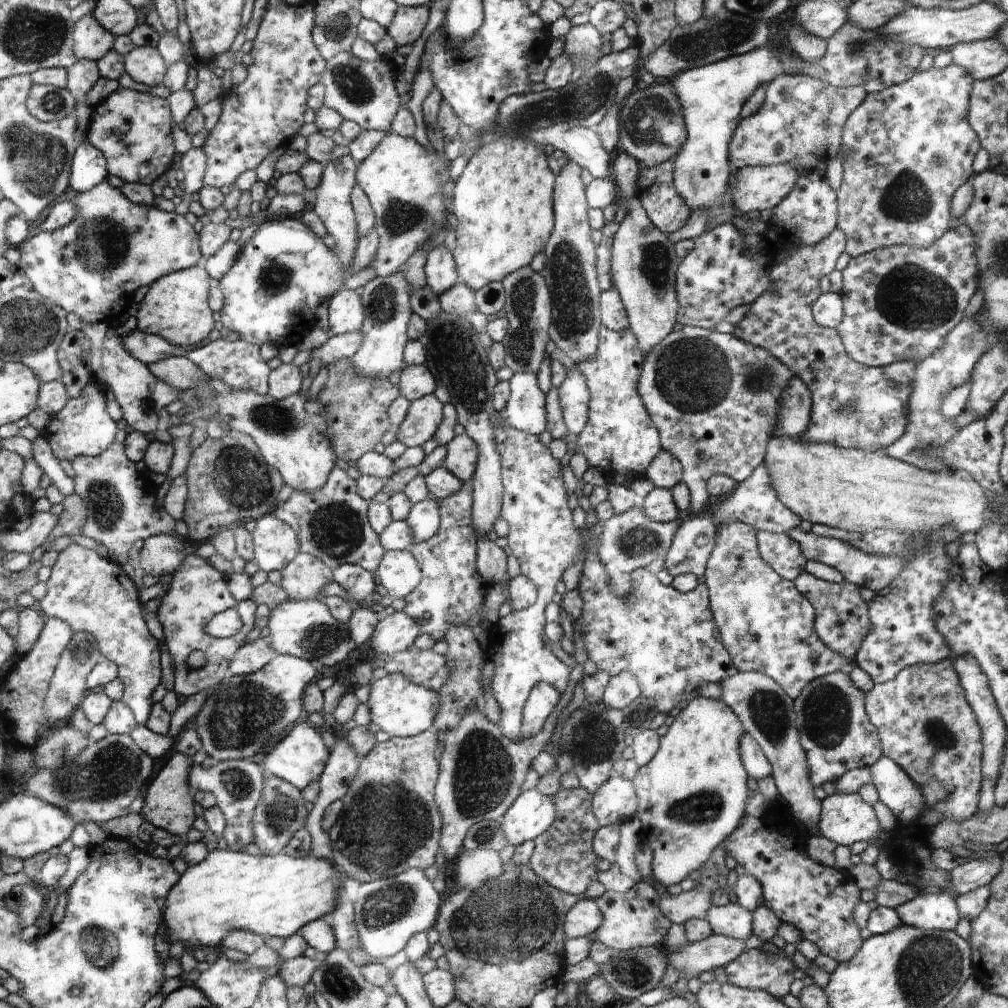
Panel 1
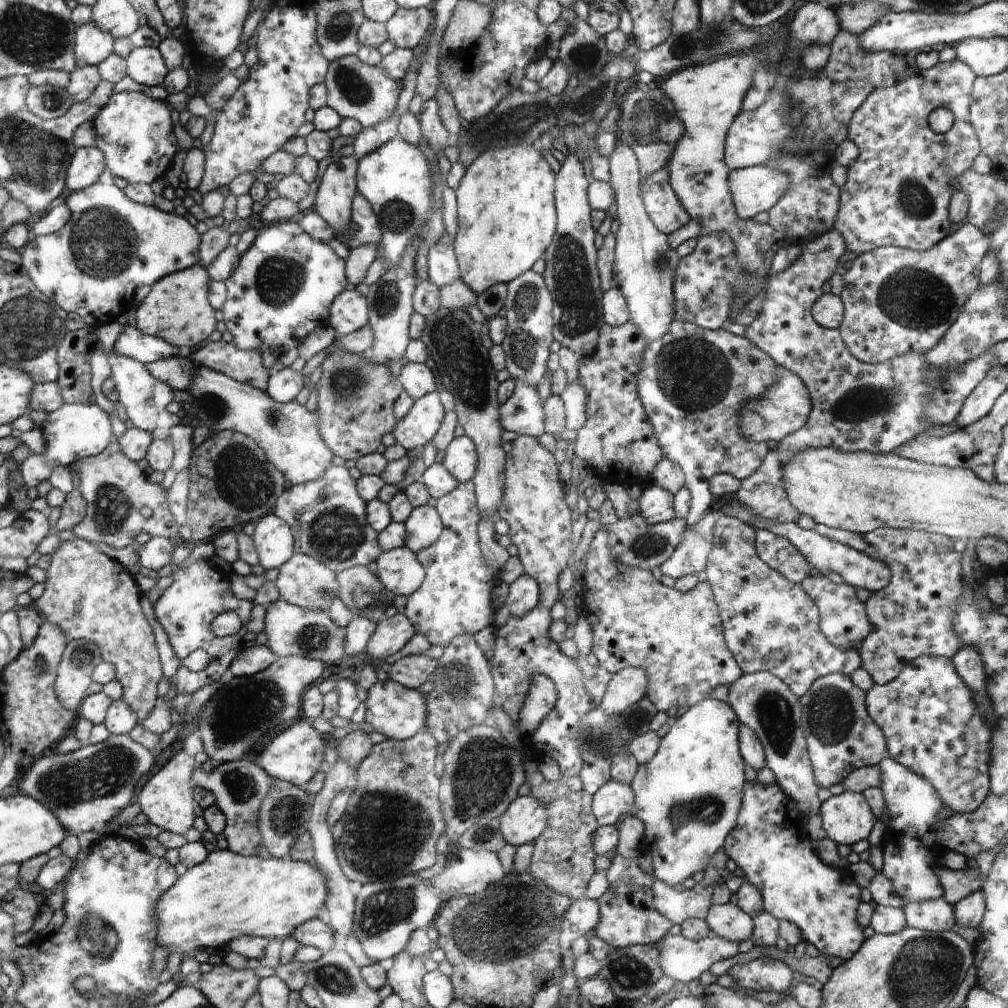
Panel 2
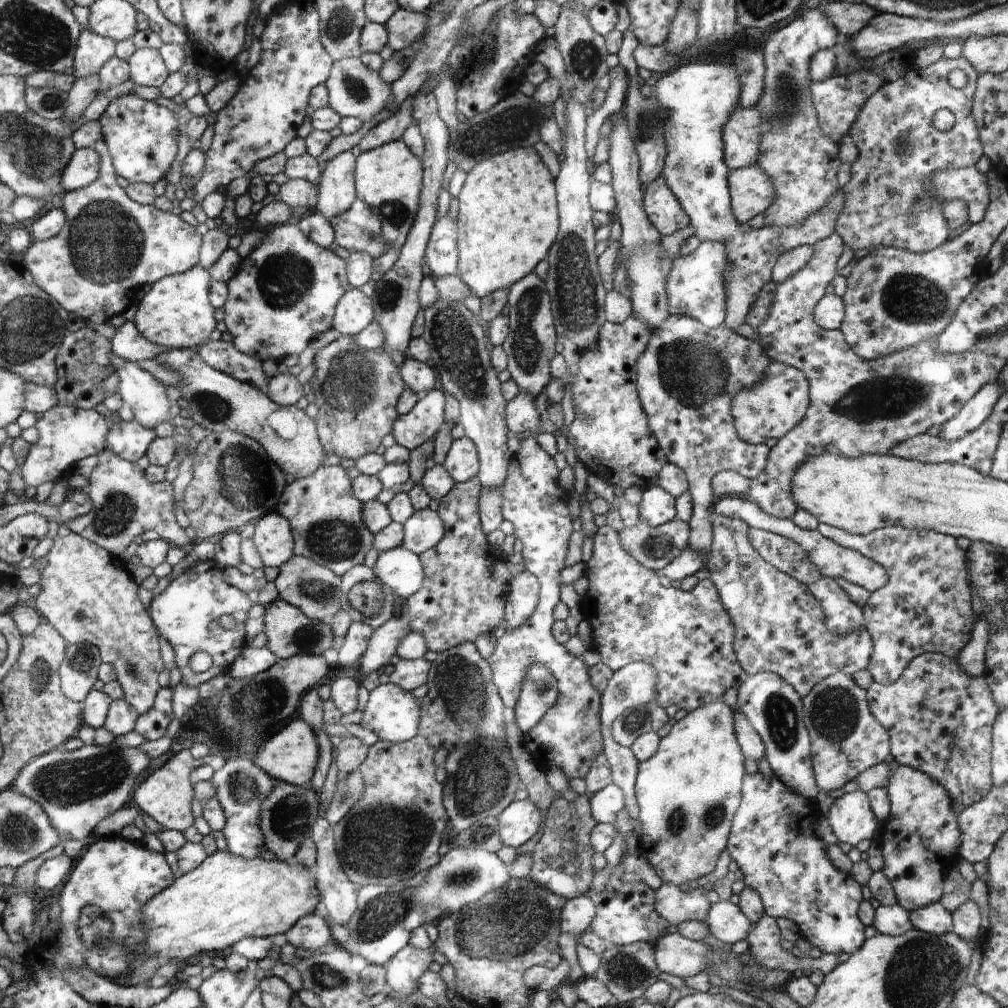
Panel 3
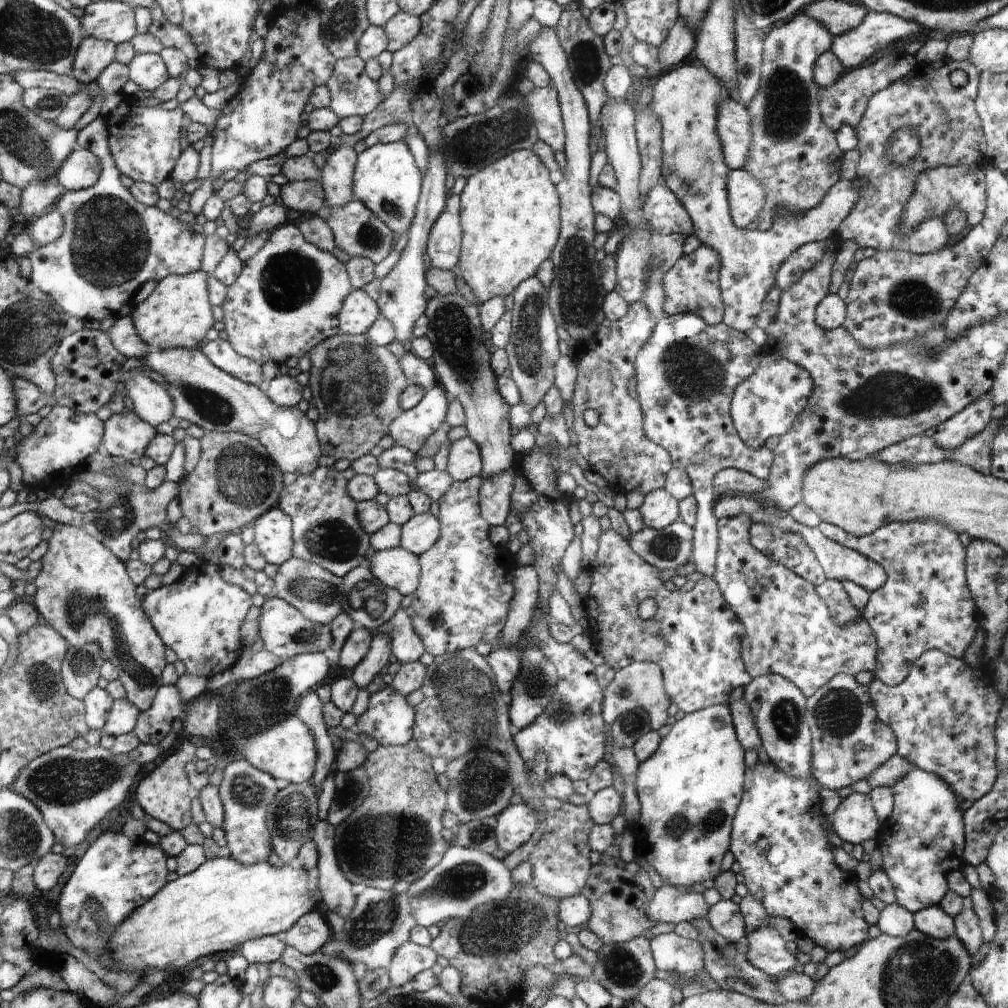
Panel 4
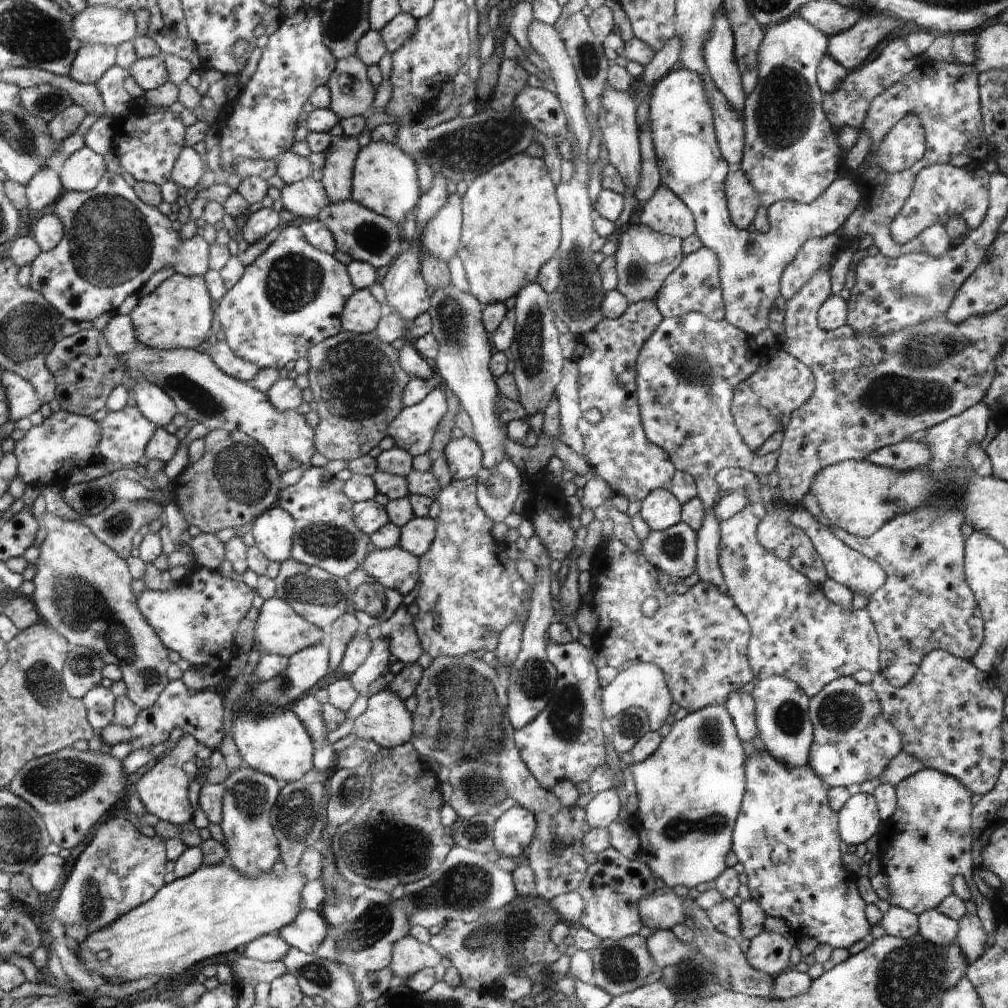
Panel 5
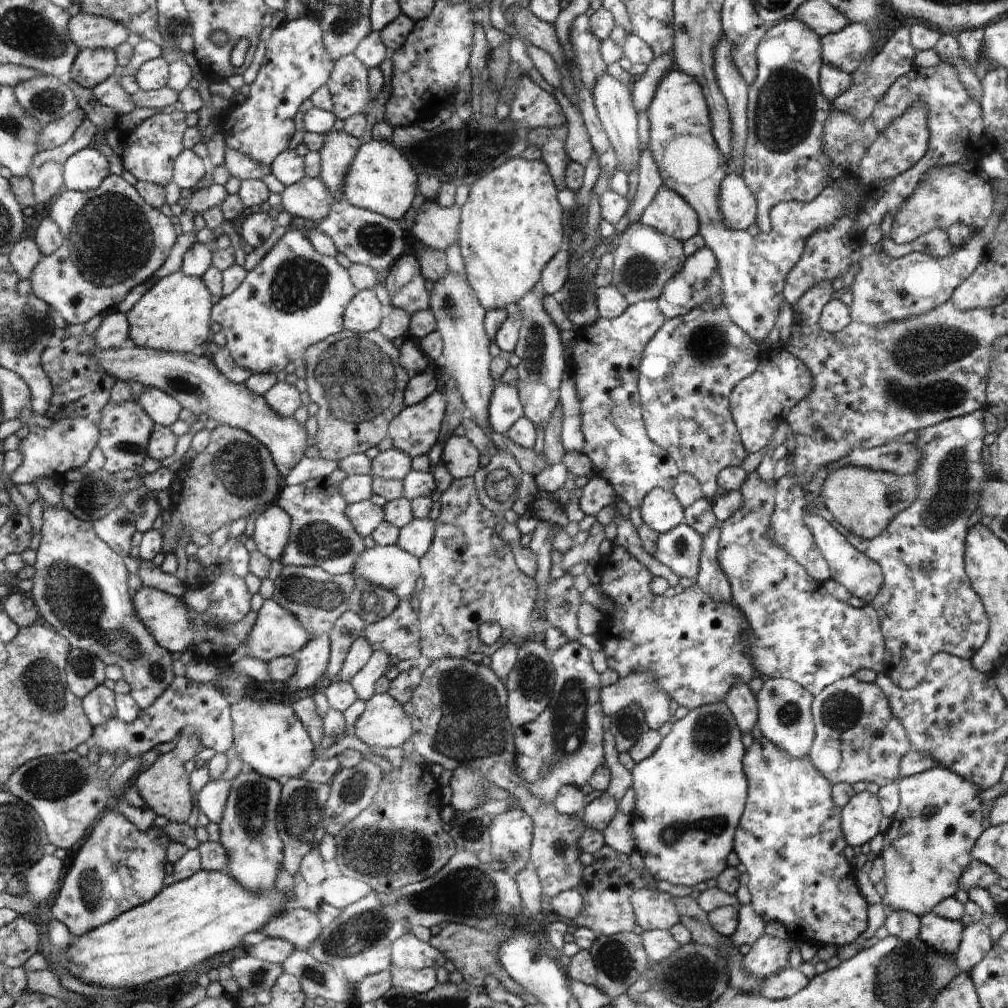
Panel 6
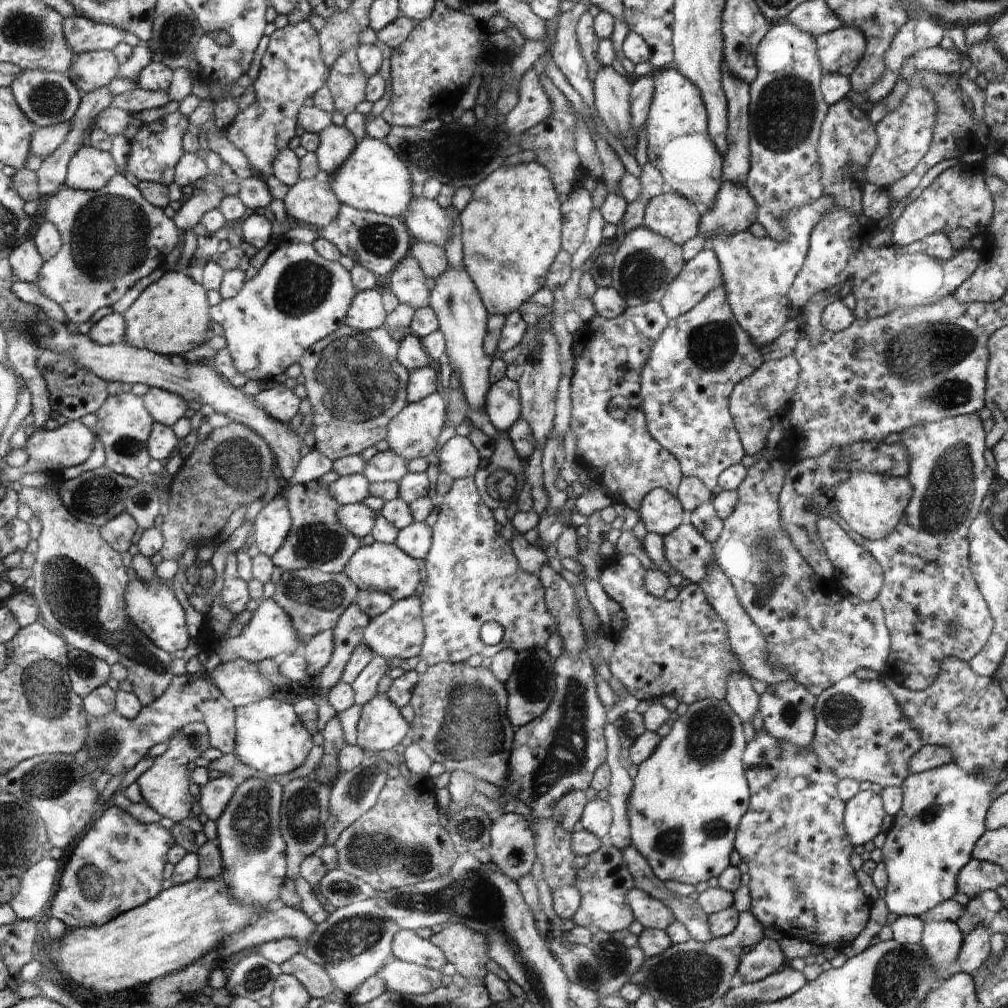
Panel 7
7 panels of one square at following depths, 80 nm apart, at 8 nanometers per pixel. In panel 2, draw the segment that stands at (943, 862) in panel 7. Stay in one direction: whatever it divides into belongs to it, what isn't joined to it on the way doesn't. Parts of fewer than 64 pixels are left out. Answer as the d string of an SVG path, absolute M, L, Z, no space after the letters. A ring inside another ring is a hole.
M888 756L878 766L882 779L880 788L889 815L886 837L881 844L885 850L882 873L892 881L894 890L903 898L905 906L944 899L944 888L936 876L936 870L942 866L940 860L948 856L949 848L945 845L948 805L928 779L913 773L899 761Z

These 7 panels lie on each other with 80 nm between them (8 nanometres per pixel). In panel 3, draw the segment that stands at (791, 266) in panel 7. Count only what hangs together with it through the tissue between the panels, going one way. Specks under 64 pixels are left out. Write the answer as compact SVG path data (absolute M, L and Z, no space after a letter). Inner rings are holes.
M692 60L689 64L684 64L674 68L673 72L661 77L654 83L654 92L658 102L670 113L667 116L668 124L665 130L668 155L666 166L663 168L663 175L668 186L679 203L687 211L694 226L696 235L701 241L716 241L724 245L728 260L731 266L726 272L726 319L724 324L731 329L738 328L746 323L746 316L756 301L758 293L766 283L772 282L771 274L778 257L802 245L812 247L818 241L829 237L835 232L835 226L844 210L846 204L845 188L840 187L836 191L834 198L830 200L830 206L824 207L819 214L812 215L800 226L766 226L759 229L752 228L749 224L740 223L735 217L731 208L730 182L727 180L731 169L727 167L726 157L723 155L723 124L730 118L736 106L739 104L741 96L741 84L738 76L738 69L735 64L721 65L718 62L702 64L698 60Z

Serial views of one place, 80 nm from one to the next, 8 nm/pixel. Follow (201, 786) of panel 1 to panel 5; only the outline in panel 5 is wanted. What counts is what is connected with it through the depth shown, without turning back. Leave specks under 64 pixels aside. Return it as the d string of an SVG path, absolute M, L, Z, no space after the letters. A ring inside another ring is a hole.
M244 764L230 773L223 783L225 793L220 826L224 835L223 844L229 854L227 861L245 877L259 877L272 872L272 866L281 858L279 840L270 822L270 811L276 804L280 784L274 777Z

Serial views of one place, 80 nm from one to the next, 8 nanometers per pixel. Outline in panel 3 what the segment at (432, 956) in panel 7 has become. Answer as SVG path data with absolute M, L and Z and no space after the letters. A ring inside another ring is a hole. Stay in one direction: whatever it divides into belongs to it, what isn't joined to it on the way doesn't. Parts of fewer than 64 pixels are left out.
M408 944L401 948L385 965L387 989L406 993L416 988L419 976L432 964L433 948L419 949Z

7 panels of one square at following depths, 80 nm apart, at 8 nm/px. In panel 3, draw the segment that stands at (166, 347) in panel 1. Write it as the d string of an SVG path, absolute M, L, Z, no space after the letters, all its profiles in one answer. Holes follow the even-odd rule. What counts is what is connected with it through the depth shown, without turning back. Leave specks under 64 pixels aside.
M126 321L115 330L111 339L111 348L113 354L120 359L135 363L155 359L160 353L168 350L144 338L136 328L134 321Z

